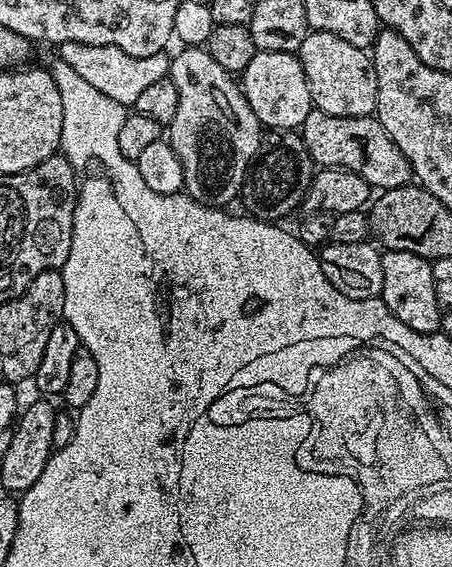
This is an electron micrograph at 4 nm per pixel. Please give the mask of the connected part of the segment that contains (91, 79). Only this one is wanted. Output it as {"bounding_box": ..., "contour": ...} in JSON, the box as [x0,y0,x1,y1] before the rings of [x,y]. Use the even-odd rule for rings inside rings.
{"bounding_box":[59,41,171,107],"contour":[[[68,41],[59,47],[59,57],[60,60],[67,62],[79,76],[87,79],[87,83],[91,83],[91,87],[103,91],[103,95],[115,99],[115,103],[126,107],[132,107],[135,99],[139,99],[141,92],[150,83],[168,77],[171,60],[168,52],[136,57],[127,55],[127,51],[119,51],[119,47],[114,45],[92,45],[74,41]]]}

